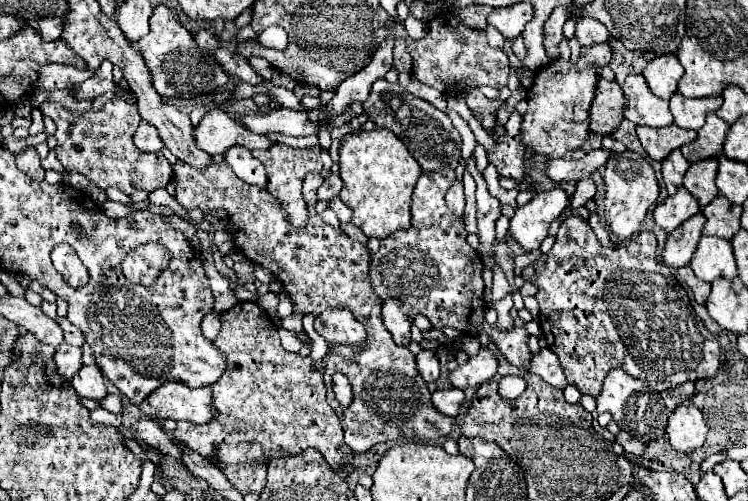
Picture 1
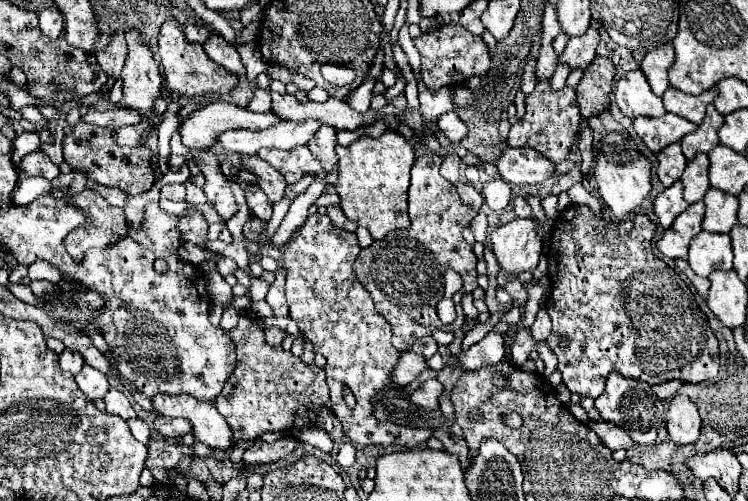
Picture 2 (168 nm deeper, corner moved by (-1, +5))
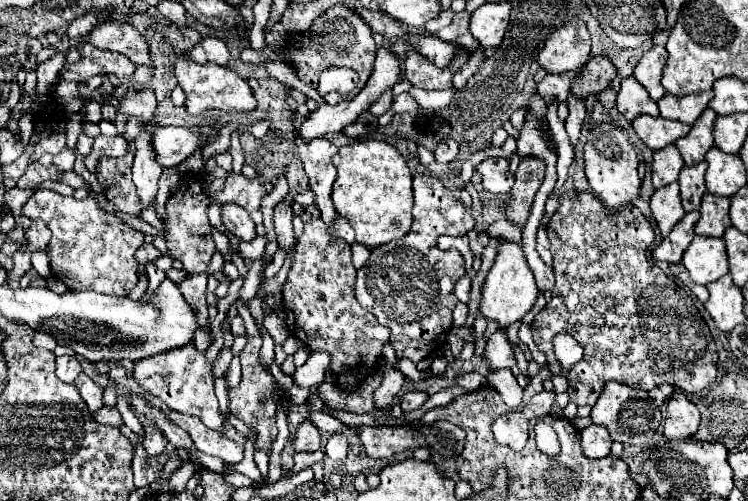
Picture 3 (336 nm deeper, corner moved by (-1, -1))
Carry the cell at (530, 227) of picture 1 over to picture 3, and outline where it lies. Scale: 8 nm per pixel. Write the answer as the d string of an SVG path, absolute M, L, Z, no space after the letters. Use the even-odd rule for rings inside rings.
M503 241L499 245L499 253L497 253L495 263L483 285L483 297L481 297L481 309L479 309L481 315L487 321L495 321L499 329L507 329L509 325L513 325L525 313L531 311L537 295L539 295L539 289L535 285L533 271L529 269L529 265L525 261L523 247L513 241Z

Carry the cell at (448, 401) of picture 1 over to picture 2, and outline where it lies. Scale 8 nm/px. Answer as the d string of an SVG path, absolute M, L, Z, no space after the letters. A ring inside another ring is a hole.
M429 379L429 381L425 381L423 385L421 385L421 389L417 389L415 393L411 393L409 395L409 399L415 403L415 405L419 405L419 407L423 407L423 409L439 409L439 397L443 395L443 385L437 381L437 379Z

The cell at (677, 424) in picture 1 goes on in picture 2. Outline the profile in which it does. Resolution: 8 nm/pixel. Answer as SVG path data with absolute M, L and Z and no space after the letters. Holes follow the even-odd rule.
M685 395L673 397L667 411L667 431L677 445L689 445L699 439L701 419L695 403L689 397Z

